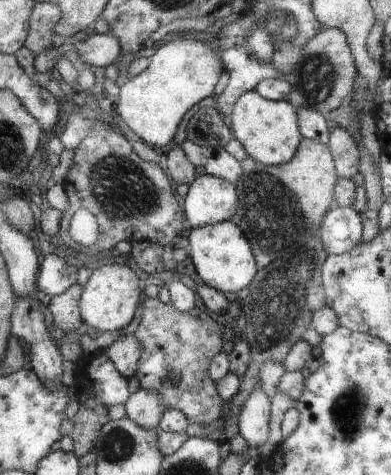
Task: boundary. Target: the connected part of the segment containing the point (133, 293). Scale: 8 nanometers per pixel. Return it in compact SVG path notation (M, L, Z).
M111 263L94 269L93 275L84 287L85 293L81 299L81 311L84 321L104 333L115 333L125 330L135 321L141 312L143 290L137 273L129 265Z

